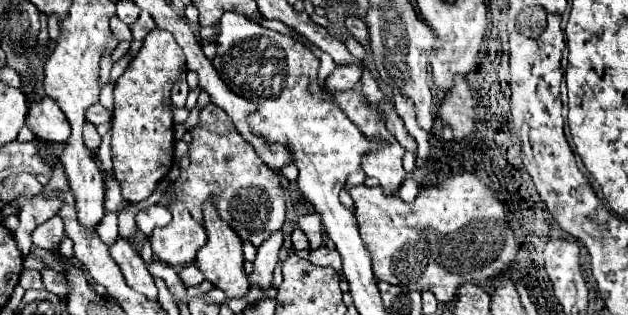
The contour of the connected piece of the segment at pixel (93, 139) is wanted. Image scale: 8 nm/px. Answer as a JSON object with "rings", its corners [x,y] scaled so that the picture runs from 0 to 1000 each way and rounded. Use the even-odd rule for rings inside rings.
{"rings":[[[135,384],[135,403],[132,403],[132,454],[135,454],[135,467],[142,479],[151,479],[158,467],[158,454],[161,454],[161,435],[158,435],[151,397],[145,397],[142,384]]]}

